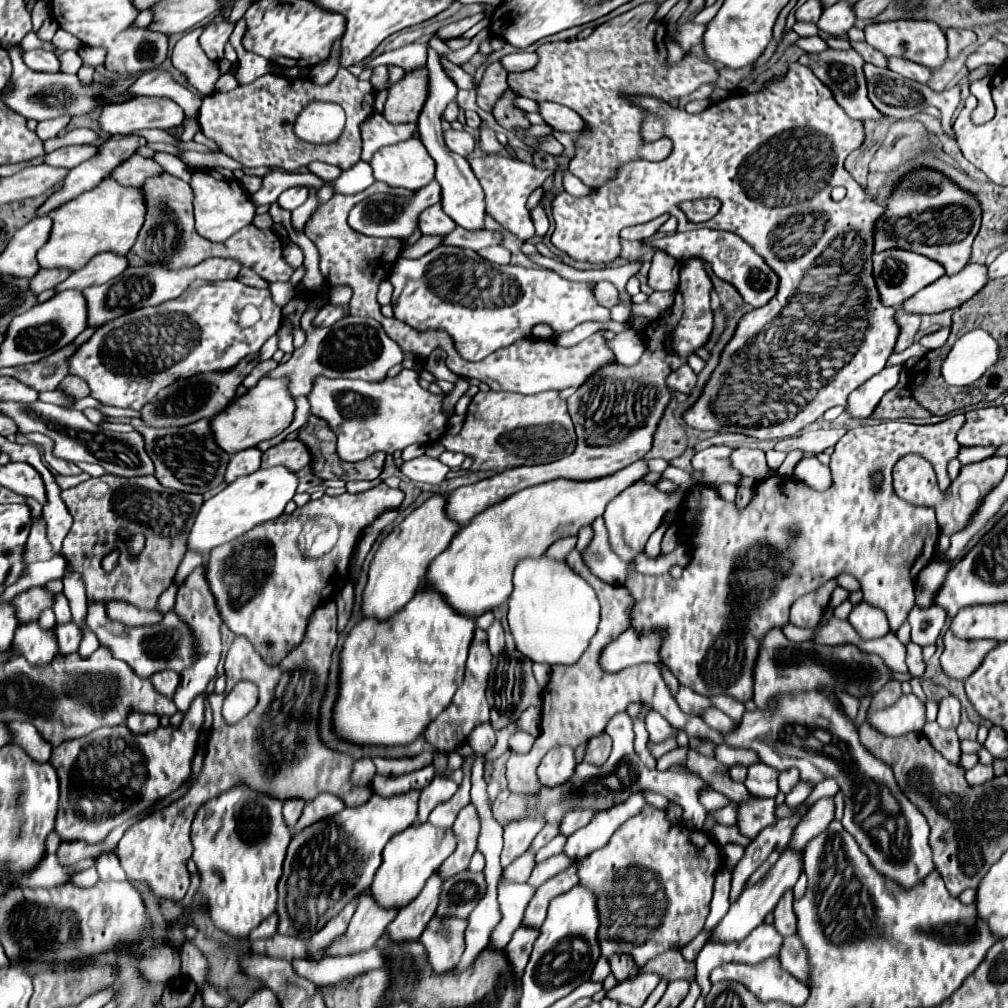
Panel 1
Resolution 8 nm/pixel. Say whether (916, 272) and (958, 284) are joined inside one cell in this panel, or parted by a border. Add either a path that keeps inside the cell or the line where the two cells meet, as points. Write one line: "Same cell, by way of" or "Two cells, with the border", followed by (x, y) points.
Two cells, with the border (901, 306), (908, 298), (917, 294), (922, 288), (938, 281), (938, 278), (945, 275)

